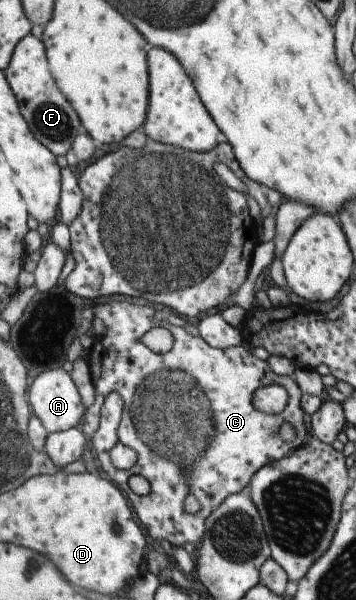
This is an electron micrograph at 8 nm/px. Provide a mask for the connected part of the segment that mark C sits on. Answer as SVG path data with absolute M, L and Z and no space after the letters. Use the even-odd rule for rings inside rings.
M113 301L113 303L99 303L92 309L94 317L98 317L107 327L105 334L95 338L94 344L89 350L89 361L95 387L96 401L89 407L83 423L84 435L91 438L99 431L101 423L101 407L113 391L117 391L123 397L123 418L118 430L118 439L124 445L135 449L138 454L137 465L129 471L117 469L111 461L103 461L103 469L111 477L114 483L128 495L133 509L139 518L140 524L148 537L154 541L166 540L177 547L183 547L185 543L198 546L204 534L205 525L209 515L223 505L234 494L245 492L252 482L253 477L263 467L271 463L281 461L287 455L293 455L301 447L309 443L307 435L312 432L309 425L309 417L301 409L303 389L299 387L293 375L277 375L267 361L261 361L253 353L249 353L242 346L229 349L212 347L199 334L191 335L183 327L171 325L163 320L159 326L169 329L174 335L174 348L168 353L154 353L145 346L143 337L157 327L155 326L155 310L149 305L137 305L131 301ZM267 385L279 385L287 391L288 402L277 415L269 415L258 411L253 405L253 393ZM285 423L291 423L296 429L296 437L293 441L281 439L279 431ZM181 471L193 471L193 478L185 479ZM140 475L150 484L150 493L145 497L139 497L131 491L127 484L129 477ZM189 494L193 494L199 501L201 509L194 515L187 513L185 507L189 507Z

